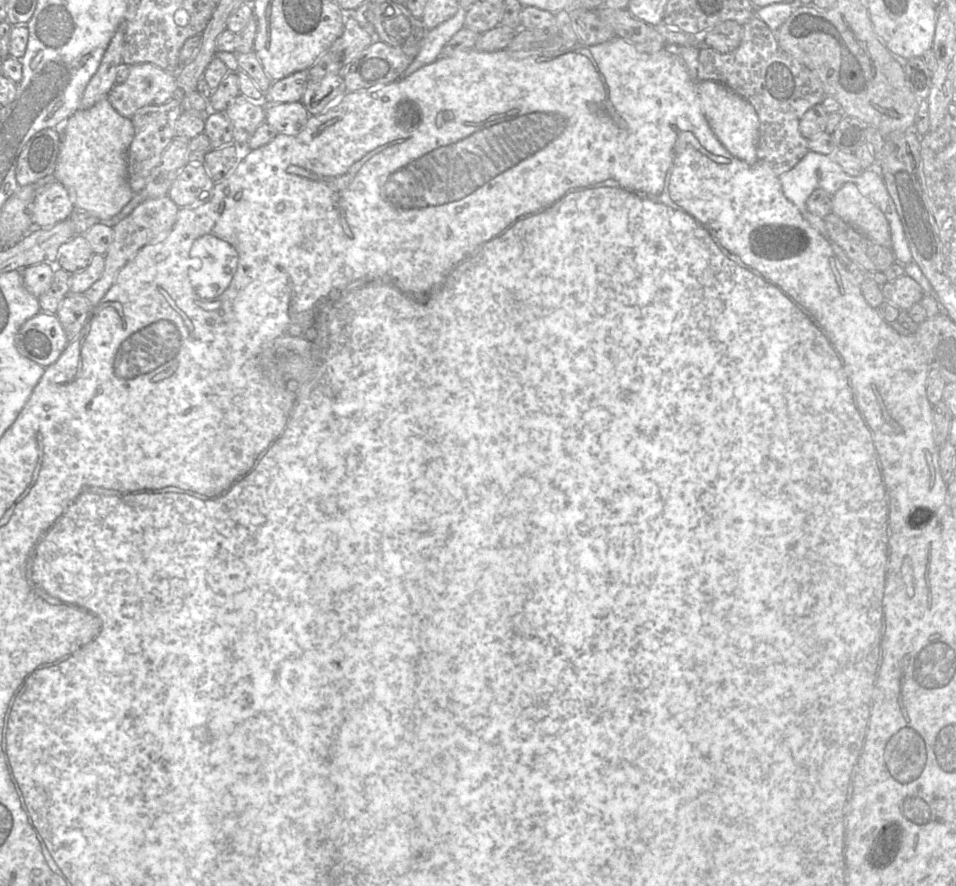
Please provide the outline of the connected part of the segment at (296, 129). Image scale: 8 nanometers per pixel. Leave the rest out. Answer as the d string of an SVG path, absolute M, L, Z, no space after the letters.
M301 101L266 105L265 122L279 133L298 134L307 123L310 114Z

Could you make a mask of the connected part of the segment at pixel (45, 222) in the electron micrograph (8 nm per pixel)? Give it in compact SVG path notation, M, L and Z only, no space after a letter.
M52 181L36 191L31 203L31 220L37 229L50 228L69 218L74 209L66 188Z

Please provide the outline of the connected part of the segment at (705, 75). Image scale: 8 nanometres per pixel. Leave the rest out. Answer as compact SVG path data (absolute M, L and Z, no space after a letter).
M756 15L743 25L743 36L739 47L731 53L722 54L702 46L698 55L698 81L719 82L747 100L759 118L758 160L765 163L777 175L792 169L809 151L808 140L799 130L799 122L807 110L821 103L825 94L818 76L798 60L782 50L771 29Z

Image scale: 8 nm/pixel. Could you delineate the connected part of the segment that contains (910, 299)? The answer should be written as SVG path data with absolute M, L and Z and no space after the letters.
M904 274L881 286L884 300L896 306L900 311L909 310L924 296L922 287L910 276Z

